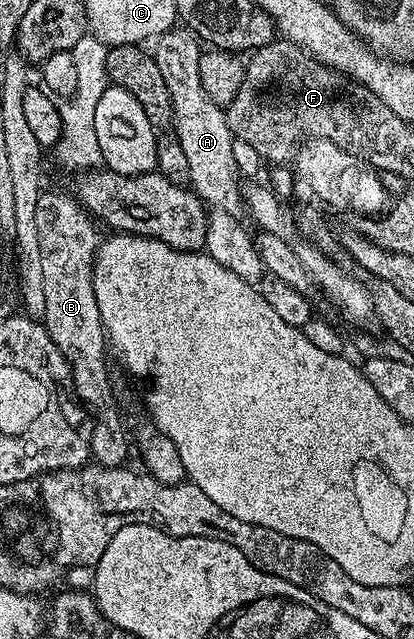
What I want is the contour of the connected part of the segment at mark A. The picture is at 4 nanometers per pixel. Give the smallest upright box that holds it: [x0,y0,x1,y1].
[152,28,243,215]

